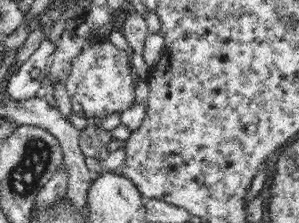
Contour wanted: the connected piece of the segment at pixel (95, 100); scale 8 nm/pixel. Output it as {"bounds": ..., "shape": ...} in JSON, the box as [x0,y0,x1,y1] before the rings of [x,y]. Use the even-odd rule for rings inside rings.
{"bounds":[66,35,137,119],"shape":[[[109,35],[96,38],[93,46],[86,46],[80,54],[74,57],[70,65],[70,76],[66,80],[66,90],[69,94],[73,111],[84,117],[97,116],[105,119],[113,112],[123,113],[132,107],[137,83],[132,80],[132,57],[130,50],[118,49],[109,41]]]}

